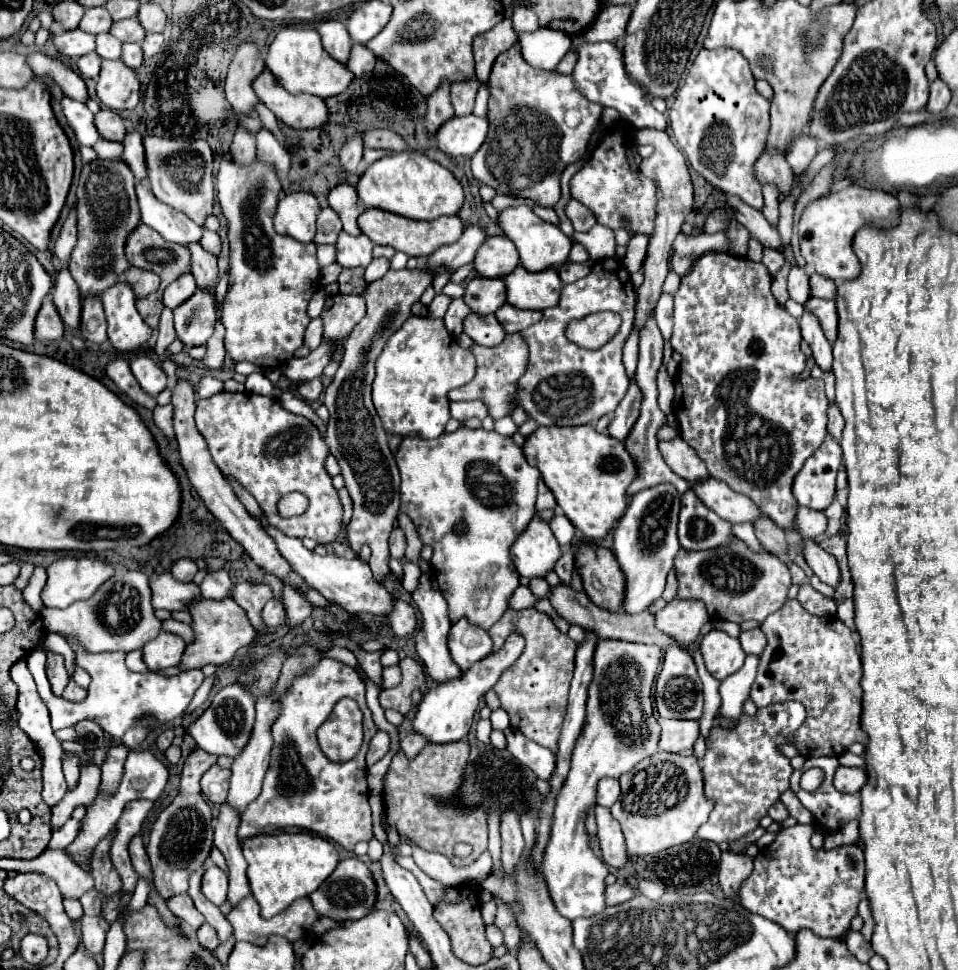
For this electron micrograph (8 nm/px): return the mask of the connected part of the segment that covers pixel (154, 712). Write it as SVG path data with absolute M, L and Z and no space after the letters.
M67 639L67 643L73 647L73 651L79 659L79 665L91 675L89 695L81 703L73 703L61 697L61 705L59 705L59 701L57 705L58 699L49 687L49 681L45 675L47 653L43 649L37 649L31 655L27 655L27 665L35 679L37 691L51 713L53 731L71 727L83 719L93 719L95 723L101 725L103 731L107 731L109 735L117 735L117 737L143 719L153 719L155 723L151 725L151 731L157 731L171 719L185 713L185 709L189 707L189 703L193 699L193 693L199 689L199 685L205 679L199 669L185 671L177 677L163 677L157 673L133 673L125 667L125 653L89 653L83 647L77 647L77 643L73 643L73 639Z

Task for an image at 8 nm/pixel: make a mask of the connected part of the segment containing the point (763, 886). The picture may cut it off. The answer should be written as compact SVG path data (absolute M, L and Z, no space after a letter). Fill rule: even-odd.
M811 825L783 829L769 851L755 857L755 869L739 891L741 903L747 911L779 923L789 933L811 929L819 937L843 937L863 893L863 849L857 845L831 851L813 849L809 839Z

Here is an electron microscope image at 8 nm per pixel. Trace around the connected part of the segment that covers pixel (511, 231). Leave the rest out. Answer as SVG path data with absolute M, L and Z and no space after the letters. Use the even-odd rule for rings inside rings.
M517 205L517 207L507 207L499 211L497 225L503 229L503 233L515 243L519 251L519 261L527 271L543 271L547 267L561 267L569 255L571 249L571 239L561 233L557 225L551 225L547 221L541 221L531 207L527 205Z

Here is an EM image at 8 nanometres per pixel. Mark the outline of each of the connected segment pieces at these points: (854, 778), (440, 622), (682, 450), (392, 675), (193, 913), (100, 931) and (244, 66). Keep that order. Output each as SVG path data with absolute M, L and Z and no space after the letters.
M839 765L837 771L835 771L833 785L835 785L835 789L841 791L841 793L857 793L857 791L865 785L865 777L867 777L865 769Z
M427 573L421 575L421 583L419 583L417 591L413 593L413 599L421 613L421 627L415 635L415 643L417 643L417 653L419 653L421 661L425 663L427 673L431 675L431 679L435 683L445 683L445 679L457 679L457 675L461 675L461 669L453 663L449 649L447 649L447 633L451 627L449 617L447 617L447 603L443 599L441 589L433 575L427 575Z
M675 437L671 441L661 441L659 451L665 463L671 467L671 471L683 477L687 483L699 483L709 479L709 471L705 463L689 445L683 443L681 437Z
M399 665L383 668L383 686L384 688L392 688L401 682L401 671Z
M187 893L175 895L173 899L169 899L169 901L167 901L167 907L169 907L183 923L187 923L187 925L193 927L193 929L199 929L199 927L203 925L203 921L205 921L205 917L193 907L193 901L189 899Z
M83 915L83 919L81 919L81 941L89 953L101 953L103 951L107 931L109 931L109 923L103 917Z
M243 43L235 53L229 73L225 79L225 95L237 115L253 115L259 103L251 81L263 71L263 61L259 59L259 49L251 43Z

